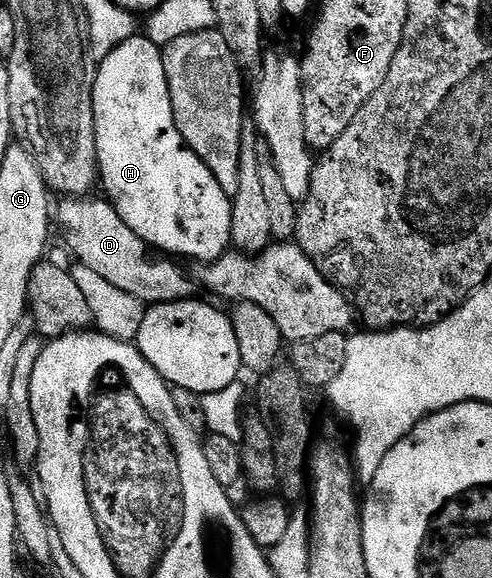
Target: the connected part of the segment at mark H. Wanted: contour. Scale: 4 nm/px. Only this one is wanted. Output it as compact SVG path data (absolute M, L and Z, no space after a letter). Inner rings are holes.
M146 35L134 36L114 51L110 51L110 55L106 55L106 59L99 62L97 69L100 70L97 73L95 70L94 80L91 82L94 127L96 128L96 155L102 162L102 189L104 185L105 191L108 192L105 193L107 200L112 202L118 215L122 215L122 219L130 227L130 231L134 231L134 235L141 237L153 250L161 249L164 252L161 254L171 255L176 259L180 259L178 257L193 257L193 262L207 263L229 252L232 243L230 235L232 199L226 195L226 191L222 191L222 187L218 187L218 179L214 179L214 175L210 175L210 167L206 167L206 163L202 163L202 159L198 159L198 155L194 155L194 151L188 149L188 144L184 142L174 123L174 111L170 103L170 87L166 83L164 55L161 46L154 44Z

